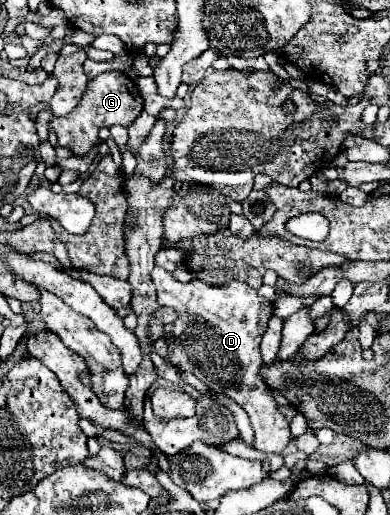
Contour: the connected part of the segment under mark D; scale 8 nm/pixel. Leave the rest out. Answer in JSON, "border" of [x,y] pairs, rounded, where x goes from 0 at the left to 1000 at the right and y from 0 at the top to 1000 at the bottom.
{"border":[[[421,520],[390,524],[390,548],[400,555],[405,594],[446,598],[456,614],[441,629],[441,664],[421,695],[426,707],[446,711],[456,722],[497,726],[538,757],[615,784],[641,808],[656,874],[718,882],[749,843],[733,812],[708,792],[692,750],[672,734],[672,715],[682,707],[667,691],[667,660],[703,606],[697,586],[662,575],[656,563],[626,548],[595,544],[595,551],[574,555],[538,555],[518,544],[456,548]]]}

